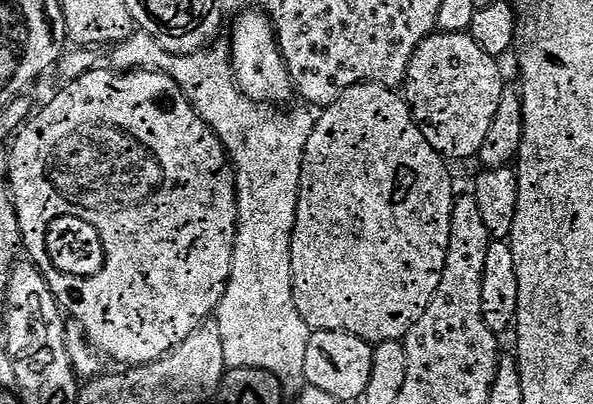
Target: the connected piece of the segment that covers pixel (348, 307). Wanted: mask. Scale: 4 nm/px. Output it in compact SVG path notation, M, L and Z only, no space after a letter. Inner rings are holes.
M358 83L316 118L315 128L303 154L297 221L291 242L293 297L297 313L301 313L301 317L311 326L312 331L344 331L356 340L364 339L365 342L371 343L370 345L378 345L402 340L409 333L409 329L413 329L415 322L425 313L429 301L433 301L433 293L437 293L437 285L441 285L441 273L445 269L451 214L457 198L456 192L451 192L451 175L446 166L448 167L448 164L443 156L435 152L433 145L429 145L429 141L421 133L406 98L398 90L382 87L380 83Z

